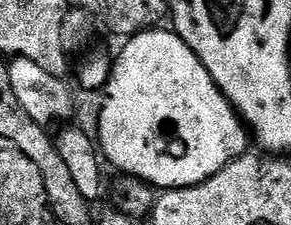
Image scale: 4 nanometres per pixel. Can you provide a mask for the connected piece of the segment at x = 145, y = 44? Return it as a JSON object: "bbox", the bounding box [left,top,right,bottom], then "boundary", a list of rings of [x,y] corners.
{"bbox":[97,29,249,189],"boundary":[[[152,29],[130,36],[119,55],[117,51],[114,56],[111,80],[102,96],[97,146],[102,158],[108,164],[111,162],[116,172],[137,177],[156,189],[192,187],[248,154],[249,131],[193,49],[174,30],[163,30]]]}

